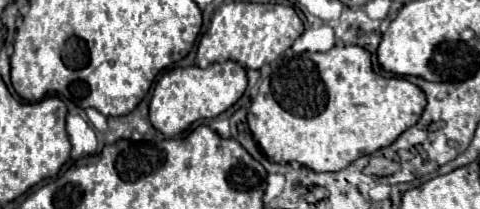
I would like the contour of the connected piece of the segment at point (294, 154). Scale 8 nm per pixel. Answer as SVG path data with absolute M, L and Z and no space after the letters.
M335 46L335 48L331 48L325 54L321 54L321 52L309 54L307 52L307 54L299 56L299 58L295 58L295 56L289 58L285 54L279 60L275 60L271 64L271 74L261 80L259 92L257 92L257 96L251 102L251 108L247 112L247 124L249 124L249 130L253 134L253 140L261 146L261 150L265 152L265 156L271 162L285 162L287 164L287 162L293 162L295 160L295 162L299 162L301 166L307 166L313 172L335 172L335 170L347 168L353 160L357 160L363 154L373 154L375 150L379 150L383 146L389 146L401 132L405 132L407 128L411 128L419 120L423 108L425 108L425 94L415 84L411 84L405 78L383 78L383 76L377 76L373 72L373 68L371 68L371 54L367 50L363 50L359 46Z

